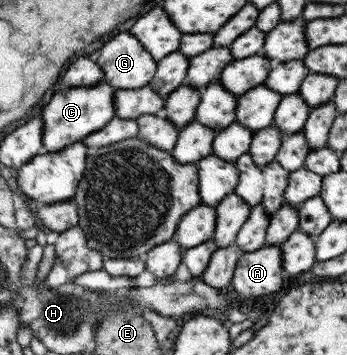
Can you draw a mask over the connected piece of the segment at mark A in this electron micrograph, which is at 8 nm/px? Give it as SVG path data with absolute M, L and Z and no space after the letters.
M264 244L257 251L241 252L230 283L240 298L255 299L278 291L283 274L280 247Z

